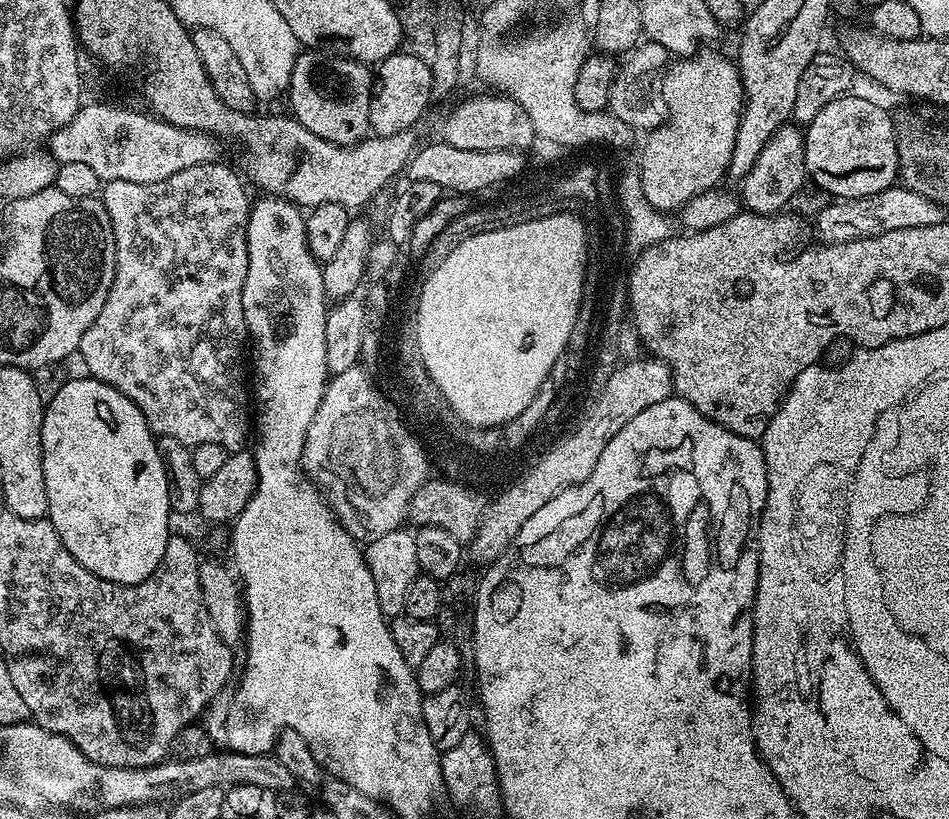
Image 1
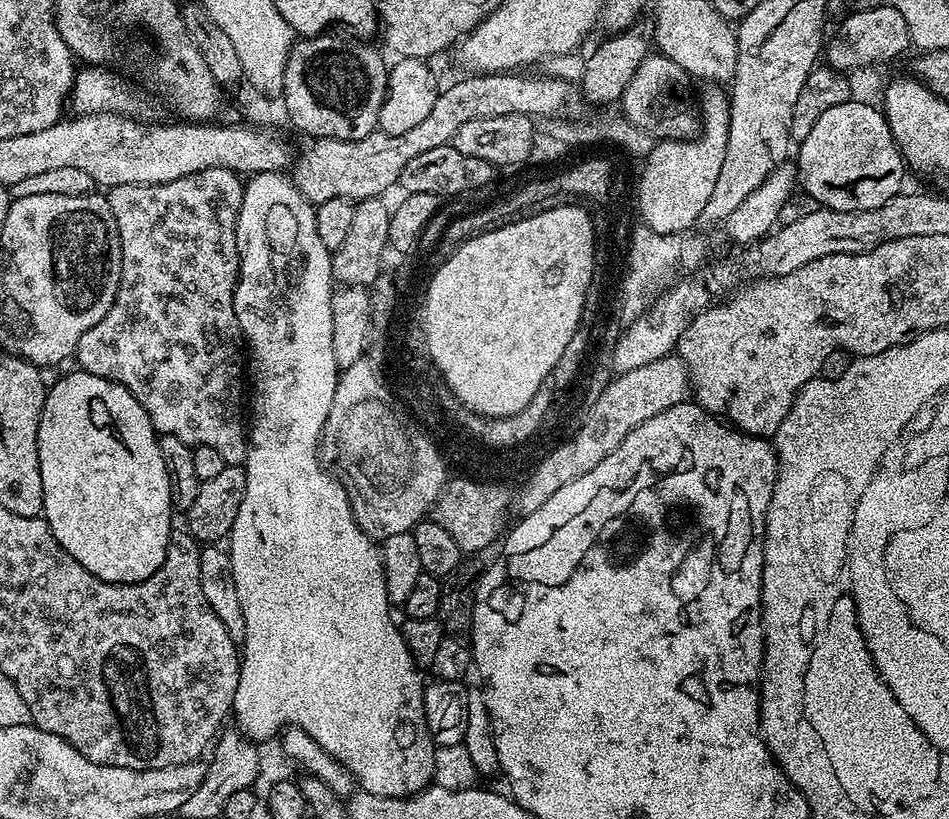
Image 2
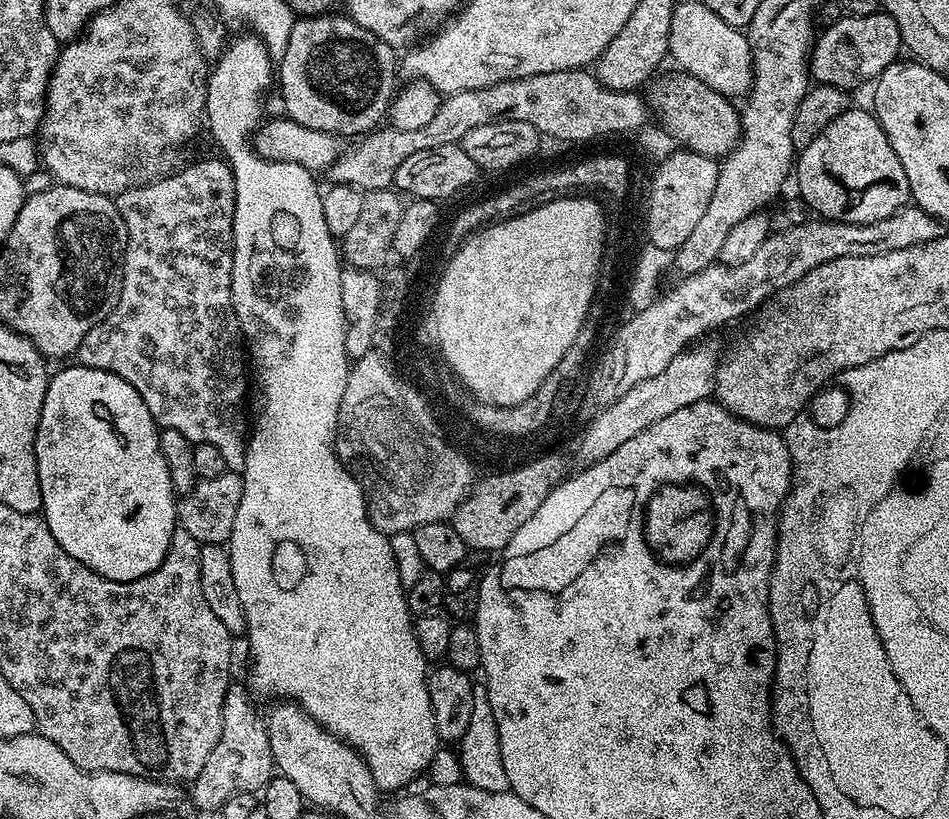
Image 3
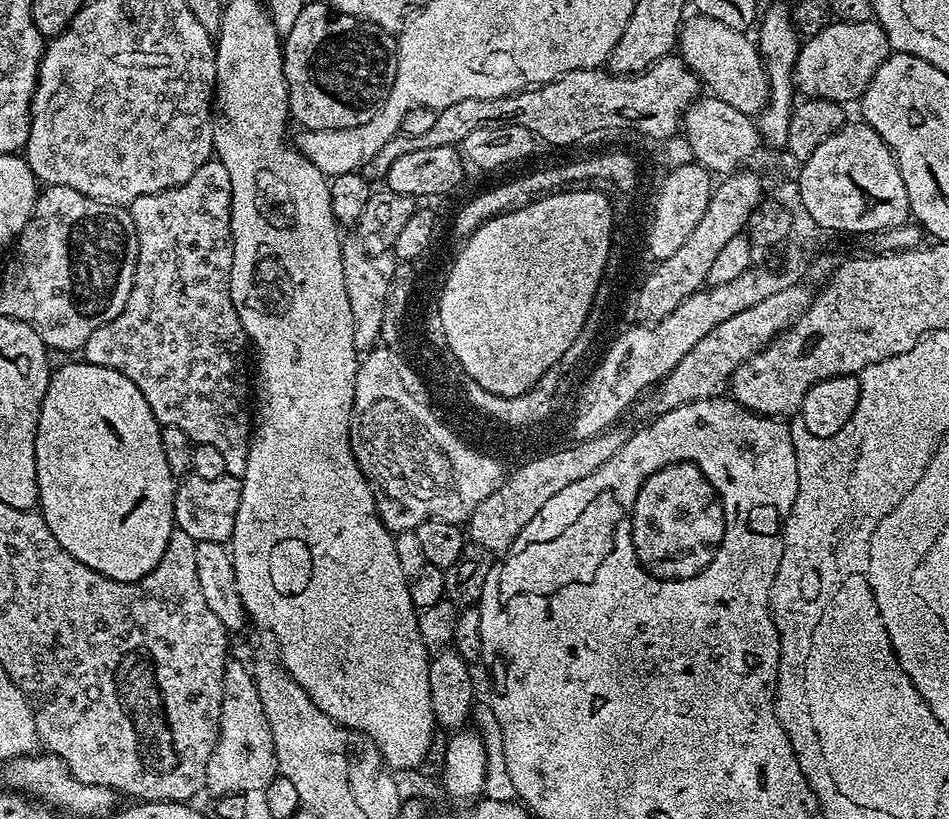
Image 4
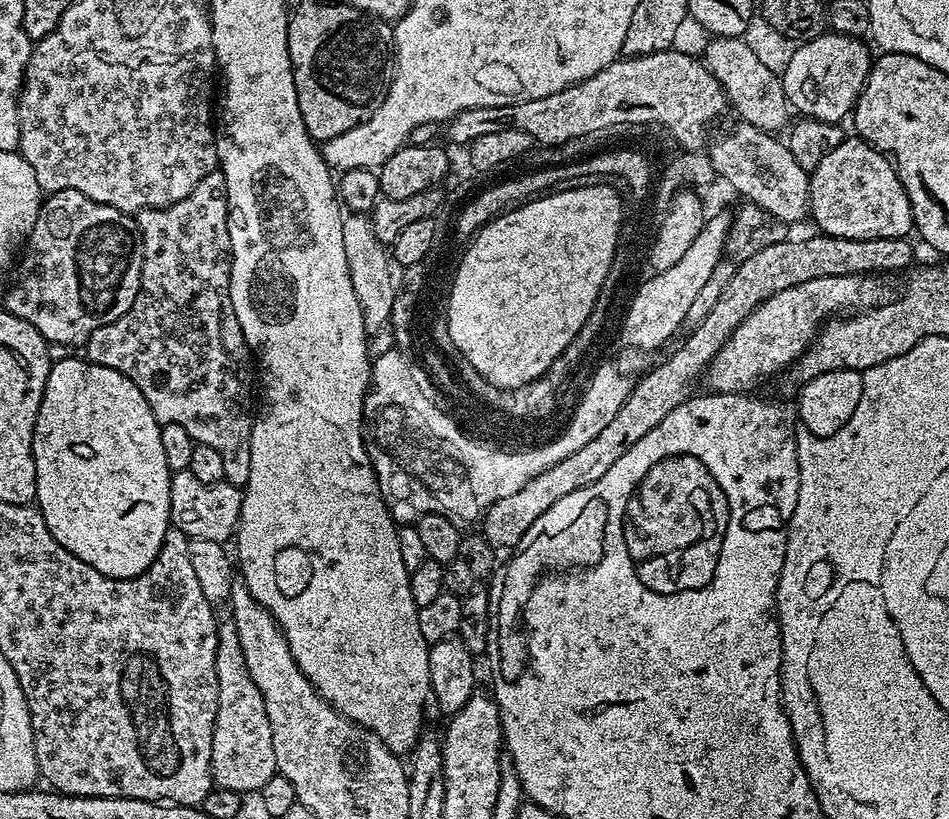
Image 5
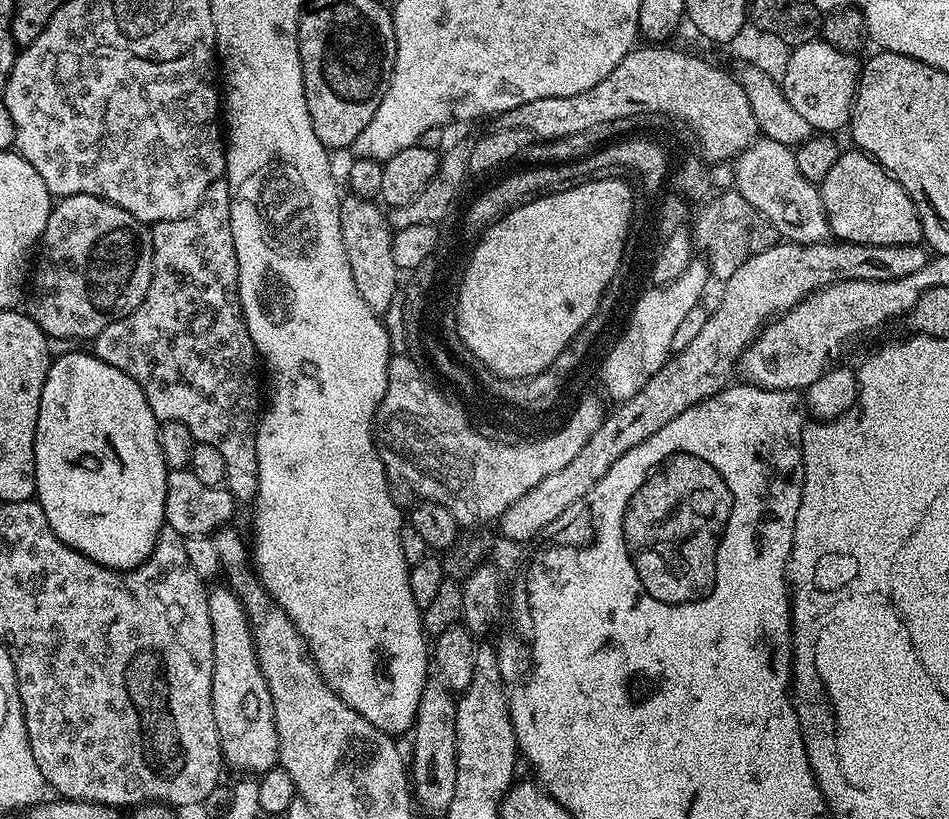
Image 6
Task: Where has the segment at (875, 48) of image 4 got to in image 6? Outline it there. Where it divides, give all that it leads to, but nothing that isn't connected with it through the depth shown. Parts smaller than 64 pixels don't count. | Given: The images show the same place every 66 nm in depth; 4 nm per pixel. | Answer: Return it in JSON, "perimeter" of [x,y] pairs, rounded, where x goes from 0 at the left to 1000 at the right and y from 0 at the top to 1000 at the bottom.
{"perimeter":[[[859,46],[834,60],[831,76],[824,96],[826,118],[854,149],[854,154],[864,164],[881,164],[885,155],[898,144],[898,121],[902,117],[902,105],[906,100],[907,74],[896,63],[888,63],[867,46]]]}

